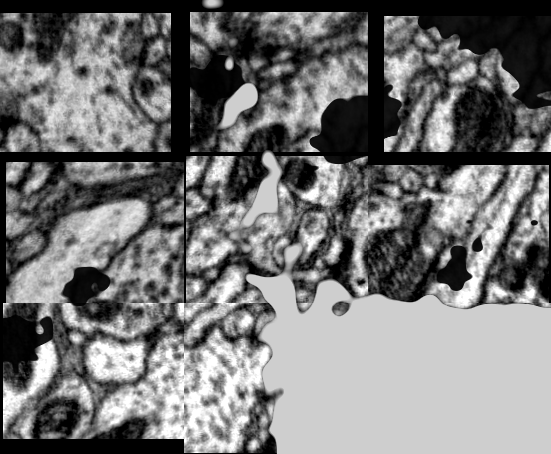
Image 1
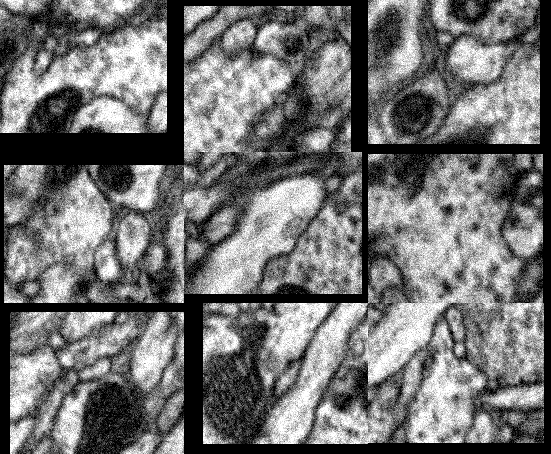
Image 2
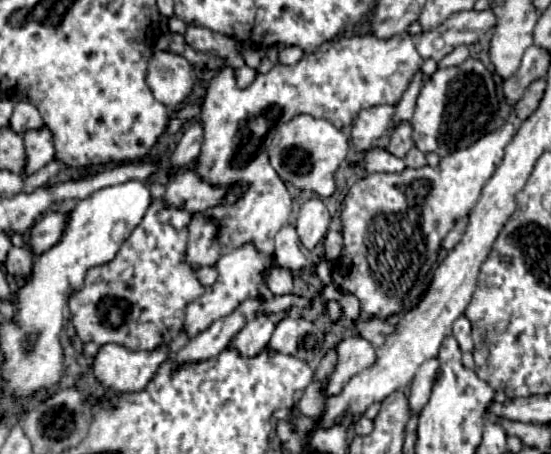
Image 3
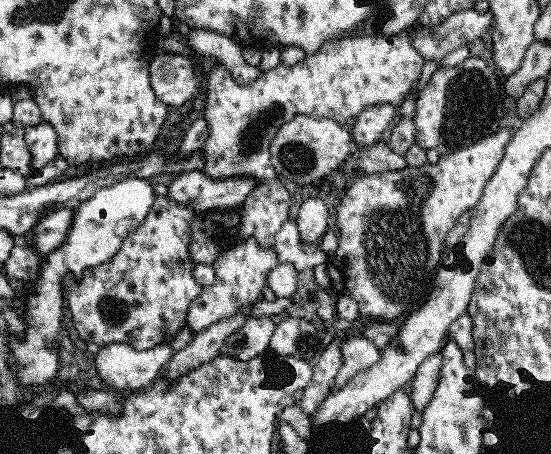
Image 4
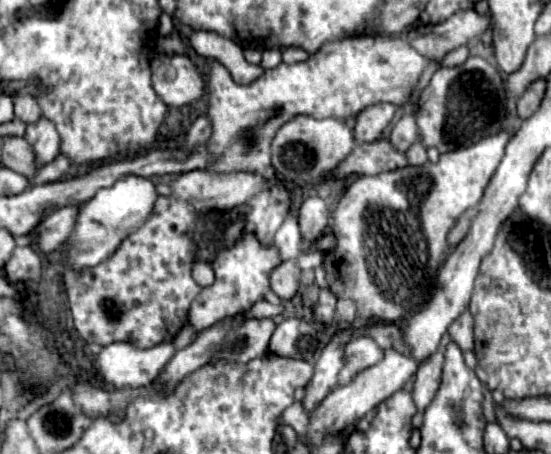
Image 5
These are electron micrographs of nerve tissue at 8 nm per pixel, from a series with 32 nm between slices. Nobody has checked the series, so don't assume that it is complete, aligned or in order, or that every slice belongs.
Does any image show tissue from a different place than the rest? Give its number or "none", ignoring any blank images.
none

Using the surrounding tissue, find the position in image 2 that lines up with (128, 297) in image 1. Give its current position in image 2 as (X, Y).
(313, 280)

